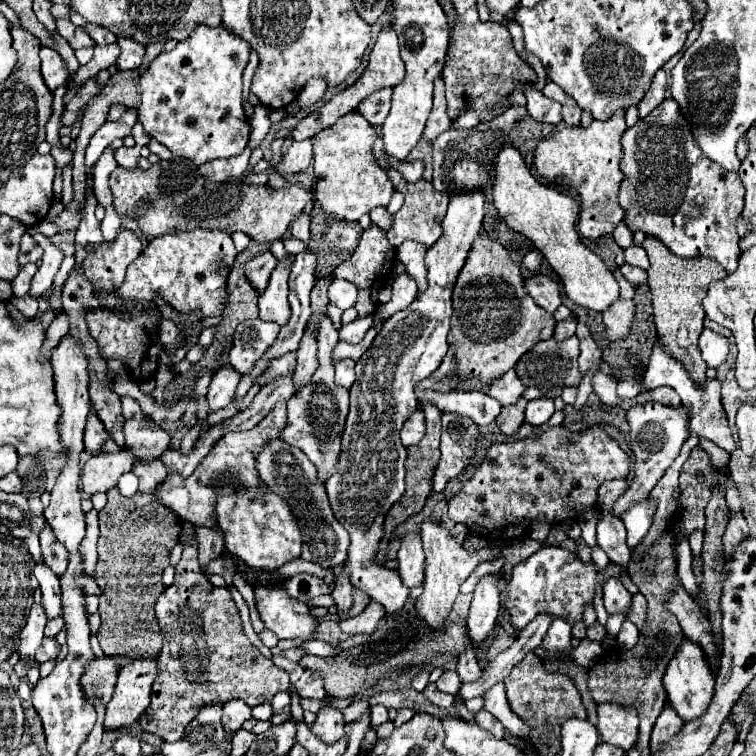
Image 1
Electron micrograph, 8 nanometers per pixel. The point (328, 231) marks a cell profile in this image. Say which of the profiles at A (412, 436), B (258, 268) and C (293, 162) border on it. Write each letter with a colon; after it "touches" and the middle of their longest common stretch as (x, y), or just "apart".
A: apart
B: apart
C: apart

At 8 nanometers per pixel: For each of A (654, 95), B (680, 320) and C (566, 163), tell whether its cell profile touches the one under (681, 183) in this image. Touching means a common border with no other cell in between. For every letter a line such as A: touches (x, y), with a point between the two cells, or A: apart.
A: touches (653, 110)
B: touches (687, 257)
C: touches (622, 177)

